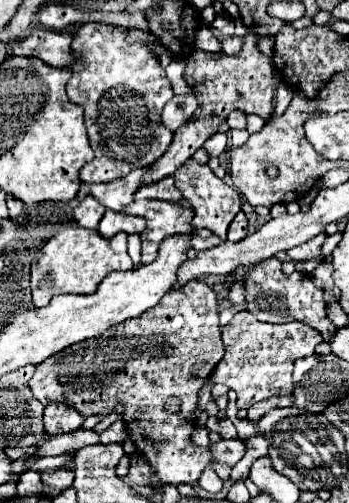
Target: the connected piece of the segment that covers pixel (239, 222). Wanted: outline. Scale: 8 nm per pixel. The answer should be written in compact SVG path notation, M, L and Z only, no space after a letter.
M241 211L241 213L235 215L235 219L231 221L227 239L229 239L229 241L239 241L239 239L243 239L245 235L247 235L247 217L245 217L245 213Z

